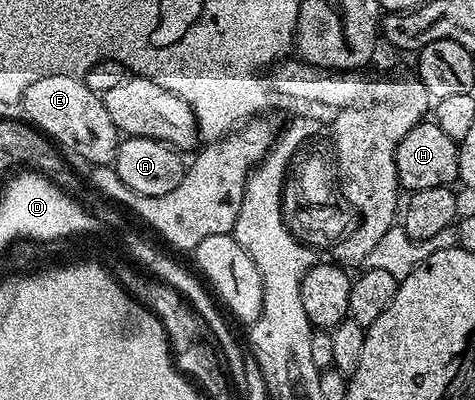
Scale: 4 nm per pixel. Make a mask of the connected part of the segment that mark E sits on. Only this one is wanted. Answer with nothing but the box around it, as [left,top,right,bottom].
[20,75,120,165]

